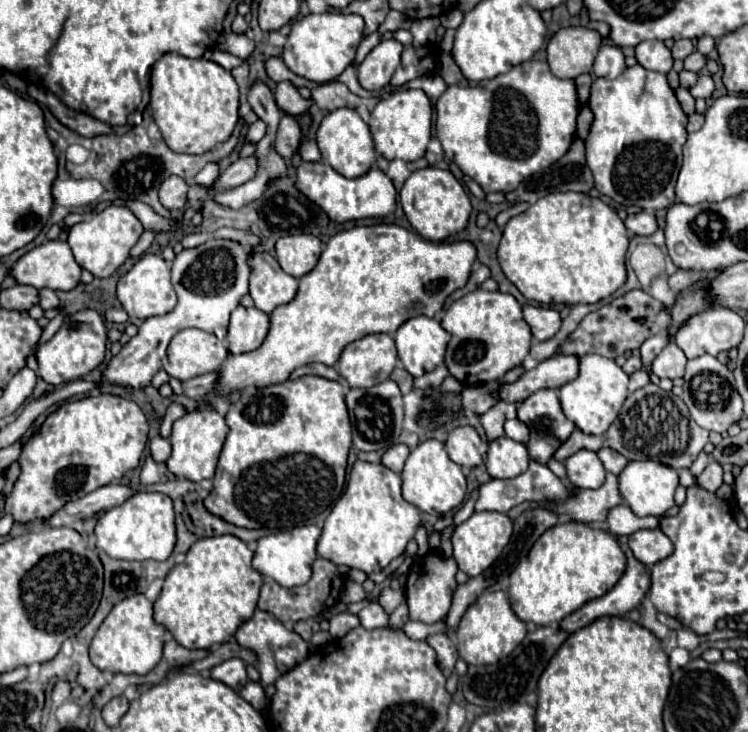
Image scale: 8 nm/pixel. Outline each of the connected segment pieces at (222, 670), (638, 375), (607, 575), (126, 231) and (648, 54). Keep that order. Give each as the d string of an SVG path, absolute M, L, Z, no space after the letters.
M227 659L211 669L211 679L229 685L233 691L241 691L241 687L245 687L247 683L245 663L241 659Z
M639 369L639 371L635 371L635 373L629 377L629 391L633 393L633 391L645 387L647 383L649 383L649 373L647 373L645 369Z
M583 523L555 525L531 547L529 555L511 573L509 601L521 621L547 627L561 623L583 603L605 595L623 575L627 565L625 553L617 539L603 529L591 529Z
M109 205L103 211L87 217L83 223L77 223L69 233L69 245L83 269L91 271L95 277L111 277L129 257L129 251L137 243L141 233L143 225L131 209L123 205Z
M645 41L639 43L635 49L637 61L649 69L649 71L657 71L657 73L669 73L669 69L673 67L673 57L671 51L665 47L663 41Z

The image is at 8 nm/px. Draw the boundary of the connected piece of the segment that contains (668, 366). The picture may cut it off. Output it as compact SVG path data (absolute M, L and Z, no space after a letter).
M669 341L667 347L653 361L653 373L659 379L677 379L683 377L685 365L687 365L685 353L675 345L675 341Z

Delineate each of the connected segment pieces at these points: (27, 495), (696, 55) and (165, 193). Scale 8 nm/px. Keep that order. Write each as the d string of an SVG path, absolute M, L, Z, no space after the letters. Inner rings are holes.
M95 395L85 397L75 403L65 403L55 413L51 413L41 429L27 441L23 453L19 457L21 475L15 483L13 493L5 499L5 511L13 515L17 523L31 523L39 519L47 519L61 503L75 501L81 495L87 495L111 481L119 481L127 471L139 465L141 453L145 449L149 425L137 403L117 397L117 395Z
M693 51L689 57L685 57L685 69L687 71L699 73L699 71L703 71L703 67L705 67L705 57L699 51Z
M171 175L167 177L161 187L159 187L159 201L163 207L167 207L169 211L183 211L185 203L187 203L187 181Z

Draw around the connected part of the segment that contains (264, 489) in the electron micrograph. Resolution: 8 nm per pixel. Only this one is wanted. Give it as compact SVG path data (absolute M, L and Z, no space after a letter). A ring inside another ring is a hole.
M303 375L295 381L265 389L247 389L231 403L225 417L229 435L221 451L215 487L205 499L209 513L245 529L293 529L333 507L343 493L347 455L351 449L351 421L345 411L345 391L339 381Z

